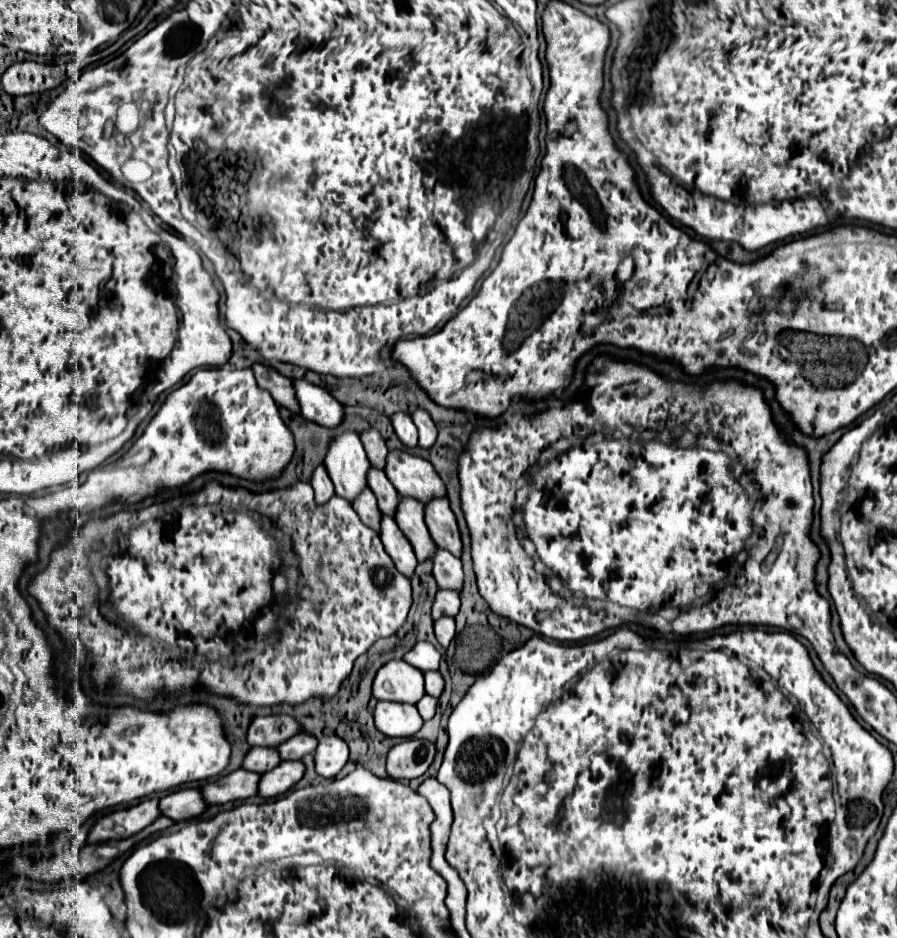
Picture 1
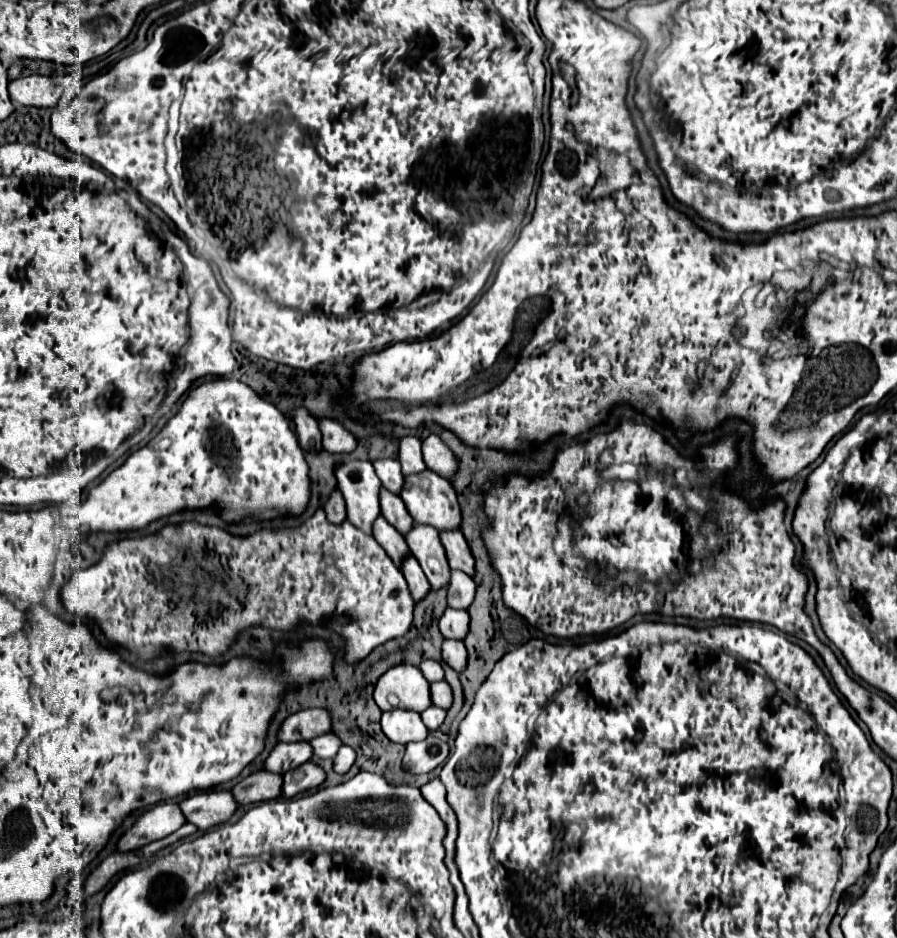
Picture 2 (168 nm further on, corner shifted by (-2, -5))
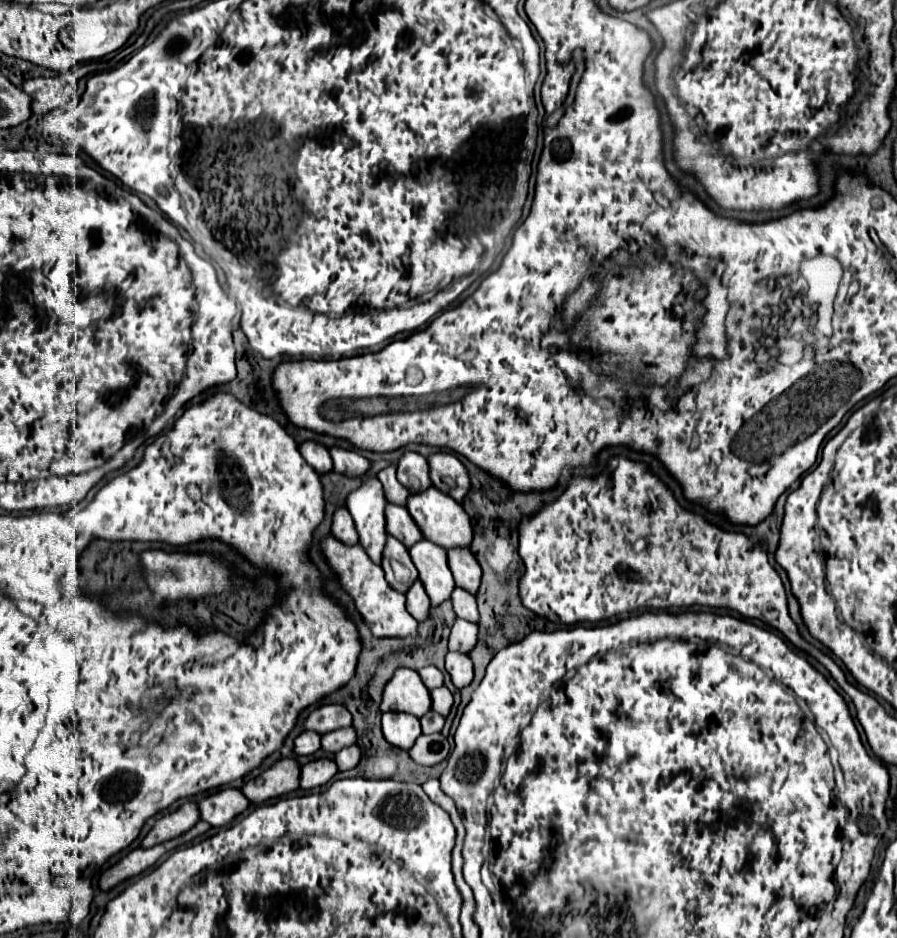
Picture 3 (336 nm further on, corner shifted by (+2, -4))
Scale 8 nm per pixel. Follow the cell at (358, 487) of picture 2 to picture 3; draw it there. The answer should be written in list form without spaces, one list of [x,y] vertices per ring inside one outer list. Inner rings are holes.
[[[372,477],[364,481],[356,491],[352,491],[346,499],[346,507],[354,519],[356,531],[360,535],[360,545],[366,549],[368,557],[380,565],[382,549],[386,545],[386,521],[384,507],[386,497],[382,491],[382,483]]]

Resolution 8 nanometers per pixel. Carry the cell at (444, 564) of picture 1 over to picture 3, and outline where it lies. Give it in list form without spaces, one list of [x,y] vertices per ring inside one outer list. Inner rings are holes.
[[[456,587],[454,593],[452,593],[452,605],[454,605],[454,611],[460,619],[466,619],[470,623],[478,623],[480,613],[478,613],[478,605],[476,605],[474,595],[470,595],[464,589]]]

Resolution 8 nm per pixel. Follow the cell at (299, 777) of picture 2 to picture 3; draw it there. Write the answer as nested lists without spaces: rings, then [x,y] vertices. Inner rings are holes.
[[[316,759],[306,765],[302,765],[300,775],[300,787],[302,789],[314,789],[326,785],[334,775],[338,773],[338,767],[332,759]]]

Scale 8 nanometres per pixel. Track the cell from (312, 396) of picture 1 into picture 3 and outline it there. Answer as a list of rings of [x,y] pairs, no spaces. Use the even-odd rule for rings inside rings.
[[[330,449],[330,455],[334,459],[334,471],[336,473],[346,473],[346,477],[364,477],[366,471],[370,469],[370,461],[358,455],[356,451],[346,451],[346,449]]]

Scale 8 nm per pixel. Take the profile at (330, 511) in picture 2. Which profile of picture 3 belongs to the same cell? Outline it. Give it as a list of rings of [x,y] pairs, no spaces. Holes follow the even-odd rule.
[[[346,507],[336,509],[332,519],[332,535],[338,541],[346,541],[346,545],[358,543],[358,533],[354,529],[354,521],[350,521],[350,513],[346,513]]]

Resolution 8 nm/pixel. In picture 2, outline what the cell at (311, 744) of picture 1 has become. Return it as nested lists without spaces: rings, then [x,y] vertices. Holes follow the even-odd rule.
[[[328,732],[328,734],[322,734],[318,738],[312,738],[310,746],[312,746],[314,756],[318,756],[318,758],[334,758],[338,748],[342,746],[342,742],[338,740],[336,734]]]

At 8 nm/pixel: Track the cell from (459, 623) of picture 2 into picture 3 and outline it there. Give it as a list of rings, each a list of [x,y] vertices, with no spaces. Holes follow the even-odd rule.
[[[456,619],[450,633],[450,651],[470,653],[476,641],[478,641],[478,625],[464,619]]]

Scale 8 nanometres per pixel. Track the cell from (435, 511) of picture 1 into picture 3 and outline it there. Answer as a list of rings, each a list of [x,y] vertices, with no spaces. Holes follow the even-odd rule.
[[[450,549],[448,565],[456,579],[456,585],[472,595],[478,593],[478,585],[482,579],[482,569],[470,549]]]

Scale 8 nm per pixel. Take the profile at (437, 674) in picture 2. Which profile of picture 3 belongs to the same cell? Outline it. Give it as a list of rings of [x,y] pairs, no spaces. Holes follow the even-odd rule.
[[[428,665],[428,667],[422,667],[420,671],[420,677],[422,677],[422,681],[424,681],[424,685],[428,687],[428,689],[436,689],[436,687],[442,687],[442,673],[436,669],[436,667],[432,667],[432,665]]]

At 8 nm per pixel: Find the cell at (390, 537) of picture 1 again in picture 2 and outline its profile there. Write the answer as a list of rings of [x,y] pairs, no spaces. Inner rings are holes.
[[[406,554],[406,558],[402,560],[402,574],[408,582],[410,594],[414,600],[420,600],[426,596],[426,592],[430,590],[430,584],[422,572],[422,568],[418,566],[418,560],[412,554]]]

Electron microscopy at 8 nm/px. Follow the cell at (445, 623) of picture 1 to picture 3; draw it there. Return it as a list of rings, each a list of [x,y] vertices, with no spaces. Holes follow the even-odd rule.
[[[448,653],[446,655],[446,671],[452,677],[452,683],[462,689],[468,687],[474,679],[474,667],[468,655],[464,653]]]

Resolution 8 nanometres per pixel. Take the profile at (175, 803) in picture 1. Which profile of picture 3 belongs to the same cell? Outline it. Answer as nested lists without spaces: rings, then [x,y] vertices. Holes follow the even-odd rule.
[[[236,787],[222,789],[220,793],[214,793],[198,803],[200,813],[202,813],[202,821],[210,823],[212,827],[228,825],[234,817],[244,813],[248,809],[248,805],[250,805],[250,801]]]

